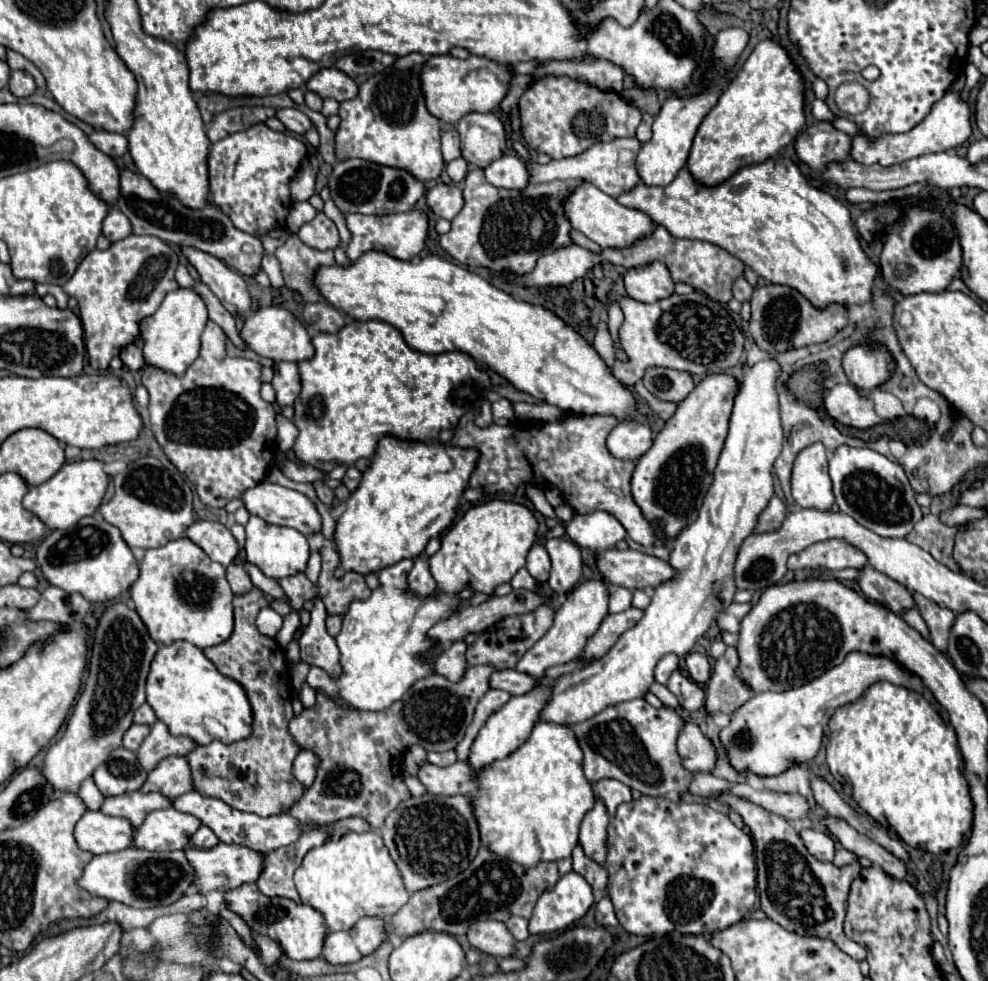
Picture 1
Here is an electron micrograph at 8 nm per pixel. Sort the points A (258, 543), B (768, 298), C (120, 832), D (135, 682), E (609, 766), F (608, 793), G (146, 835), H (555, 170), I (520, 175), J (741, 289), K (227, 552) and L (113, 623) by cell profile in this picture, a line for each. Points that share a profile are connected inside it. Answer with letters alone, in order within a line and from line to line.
A
B
C
D L
E
F
G
H
I
J
K

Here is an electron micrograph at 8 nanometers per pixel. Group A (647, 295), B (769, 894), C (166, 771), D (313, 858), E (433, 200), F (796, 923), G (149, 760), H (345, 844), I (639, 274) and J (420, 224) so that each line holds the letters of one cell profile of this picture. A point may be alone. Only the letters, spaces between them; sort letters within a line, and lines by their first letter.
A I
B F
C
D H
E
G
J

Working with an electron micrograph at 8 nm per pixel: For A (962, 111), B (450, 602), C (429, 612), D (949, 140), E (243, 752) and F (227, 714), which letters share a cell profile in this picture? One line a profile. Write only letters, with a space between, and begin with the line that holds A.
A D
B C
E
F

